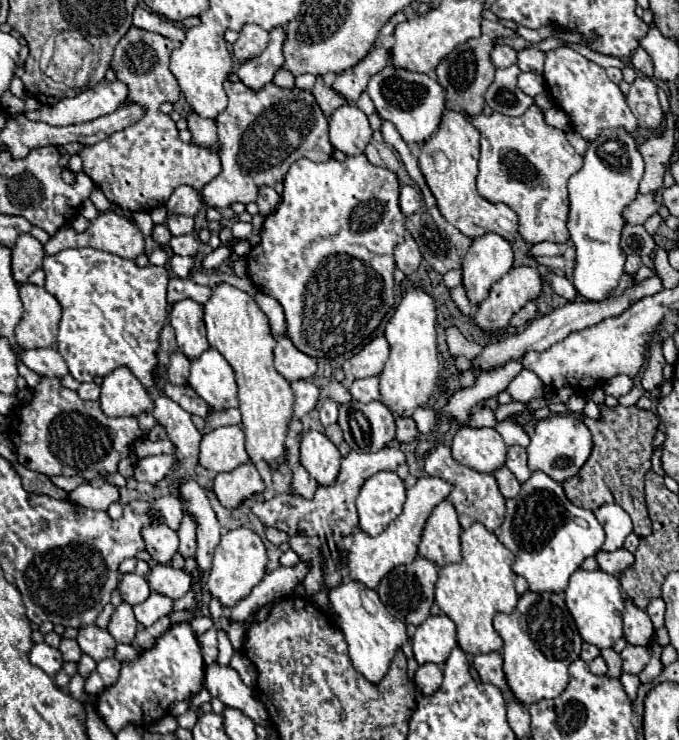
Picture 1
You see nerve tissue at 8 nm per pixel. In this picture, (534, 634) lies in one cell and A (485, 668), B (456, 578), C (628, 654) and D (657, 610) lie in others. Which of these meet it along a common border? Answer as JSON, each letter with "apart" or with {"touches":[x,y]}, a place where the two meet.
{"A":{"touches":[504,676]},"B":{"touches":[493,624]},"C":"apart","D":"apart"}

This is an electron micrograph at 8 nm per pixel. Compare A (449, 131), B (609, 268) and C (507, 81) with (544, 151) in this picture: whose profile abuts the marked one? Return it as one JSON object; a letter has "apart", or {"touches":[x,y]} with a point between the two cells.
{"A":{"touches":[477,176]},"B":{"touches":[567,199]},"C":{"touches":[513,116]}}

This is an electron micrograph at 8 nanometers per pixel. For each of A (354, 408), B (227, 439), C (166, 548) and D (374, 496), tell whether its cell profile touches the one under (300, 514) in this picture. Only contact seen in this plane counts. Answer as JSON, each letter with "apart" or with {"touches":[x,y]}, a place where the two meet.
{"A":{"touches":[372,451]},"B":"apart","C":"apart","D":{"touches":[361,488]}}

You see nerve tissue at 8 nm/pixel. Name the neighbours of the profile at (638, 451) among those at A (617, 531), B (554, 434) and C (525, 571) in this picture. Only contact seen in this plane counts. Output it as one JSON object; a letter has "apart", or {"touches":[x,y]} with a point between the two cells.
{"A":{"touches":[621,507]},"B":{"touches":[590,451]},"C":{"touches":[574,503]}}

